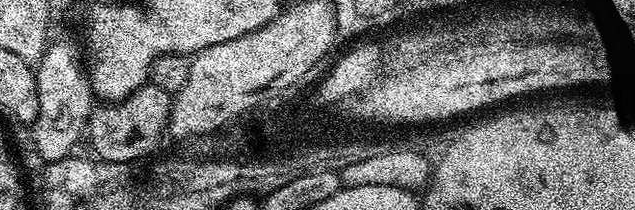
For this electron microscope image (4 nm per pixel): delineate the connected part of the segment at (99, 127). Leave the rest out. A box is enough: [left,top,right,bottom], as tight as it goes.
[86,84,173,164]

